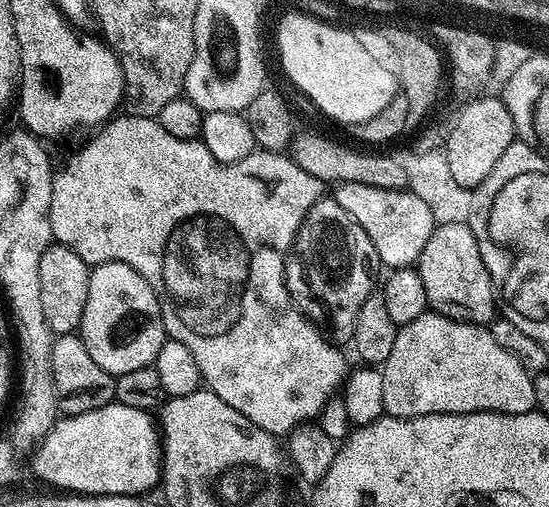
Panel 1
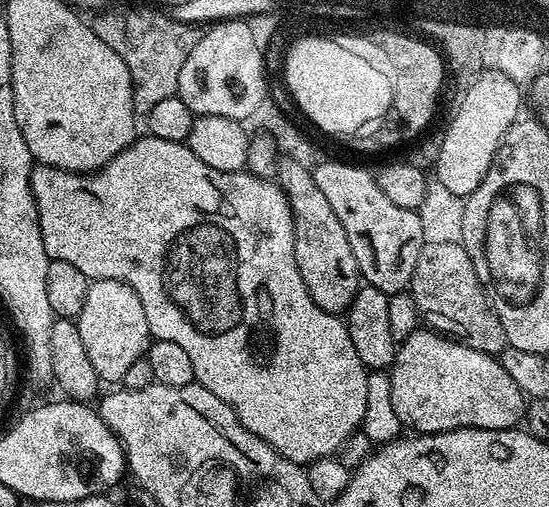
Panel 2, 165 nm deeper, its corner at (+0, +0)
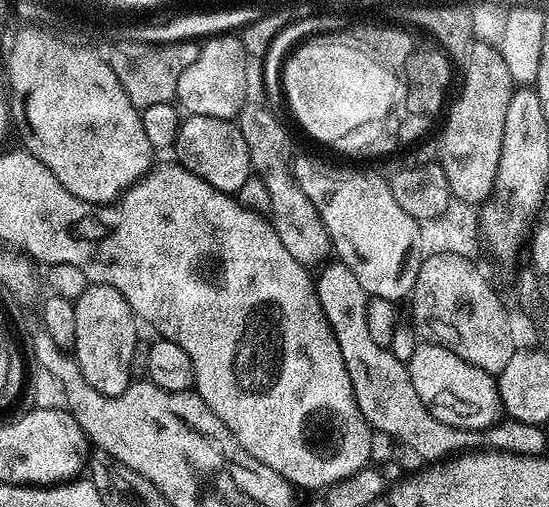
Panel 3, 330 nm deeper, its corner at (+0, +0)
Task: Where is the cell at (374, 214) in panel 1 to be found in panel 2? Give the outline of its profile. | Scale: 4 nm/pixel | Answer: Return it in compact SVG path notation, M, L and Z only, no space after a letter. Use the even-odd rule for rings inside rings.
M324 158L311 169L311 174L334 214L338 214L342 230L346 230L363 283L373 284L389 294L405 291L411 285L418 254L425 245L419 211L394 206L394 202L382 194L375 175L356 164Z

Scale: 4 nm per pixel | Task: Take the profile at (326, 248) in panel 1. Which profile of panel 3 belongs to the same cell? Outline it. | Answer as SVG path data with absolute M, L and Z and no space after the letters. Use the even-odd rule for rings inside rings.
M251 106L241 111L238 127L250 154L252 172L266 186L266 193L269 194L270 223L278 234L278 242L282 242L282 246L290 253L290 258L298 263L305 266L323 265L332 252L332 240L328 237L320 215L292 177L287 130L266 109Z

